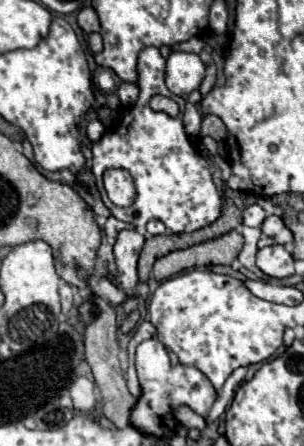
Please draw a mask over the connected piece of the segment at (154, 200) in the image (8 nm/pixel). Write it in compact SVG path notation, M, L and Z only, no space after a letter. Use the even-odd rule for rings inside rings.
M154 46L144 48L138 56L138 88L140 88L138 100L122 116L114 132L108 132L98 142L94 142L92 174L94 174L94 186L114 218L130 222L138 228L144 226L148 220L156 218L166 224L166 234L182 234L212 224L222 214L222 198L208 170L208 162L194 148L184 130L182 116L172 118L166 112L154 112L148 106L150 96L154 94L164 94L168 98L174 96L166 88L164 74L166 74L166 60L160 56L158 48ZM118 166L130 170L130 174L134 176L138 196L130 208L114 208L104 192L102 172L106 168L118 168Z

